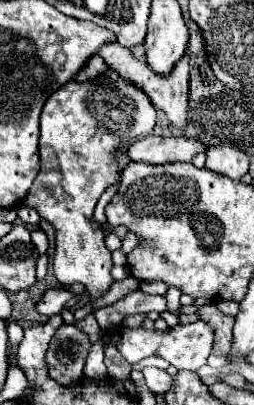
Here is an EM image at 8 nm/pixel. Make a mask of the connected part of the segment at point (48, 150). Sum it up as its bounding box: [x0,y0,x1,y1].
[24,71,156,303]

